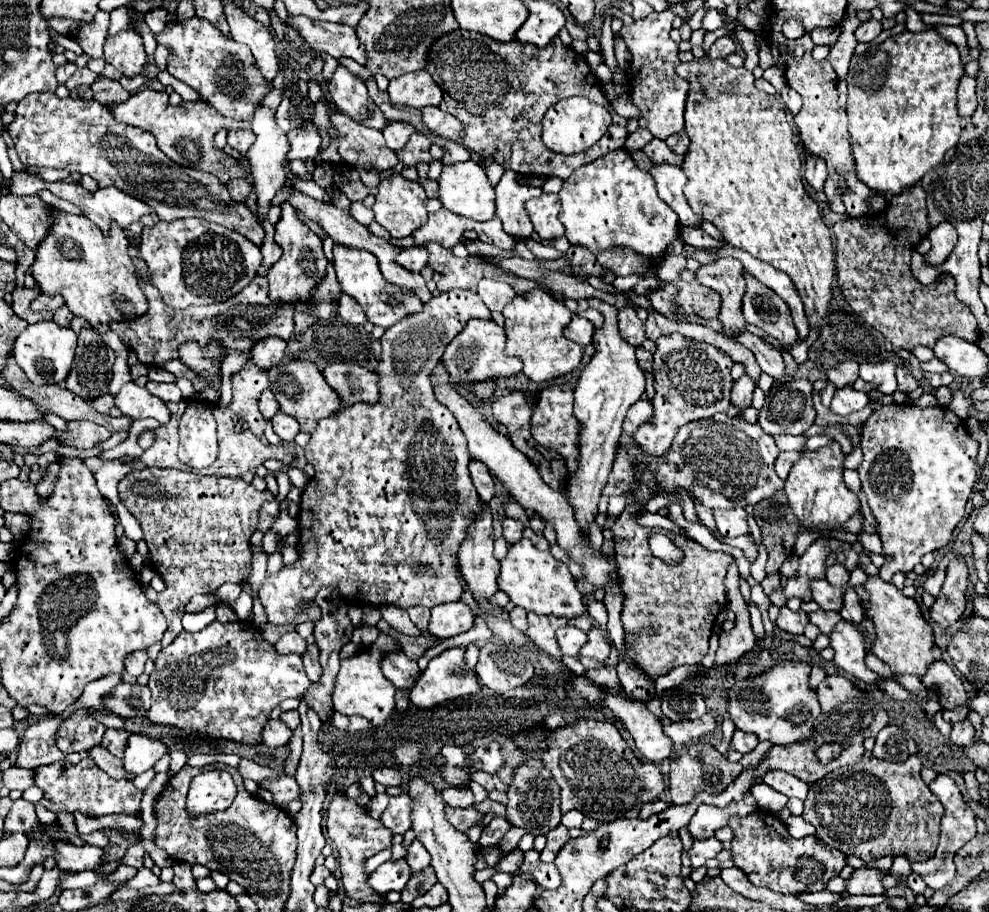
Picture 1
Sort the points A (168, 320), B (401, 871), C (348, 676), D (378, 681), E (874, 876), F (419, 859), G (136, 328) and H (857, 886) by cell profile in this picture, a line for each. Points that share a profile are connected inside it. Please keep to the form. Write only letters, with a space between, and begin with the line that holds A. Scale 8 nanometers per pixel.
A G
B
C D
E H
F

